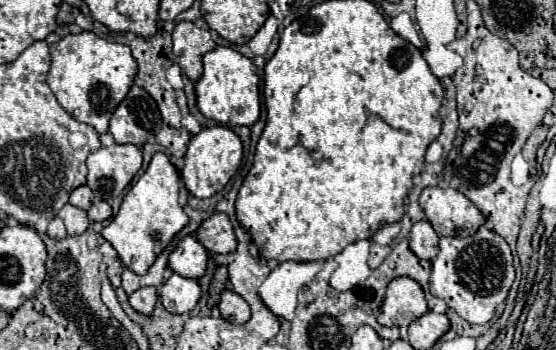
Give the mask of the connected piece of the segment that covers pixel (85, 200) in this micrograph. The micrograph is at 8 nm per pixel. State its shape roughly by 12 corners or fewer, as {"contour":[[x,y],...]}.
{"contour":[[90,187],[74,189],[70,205],[86,211],[92,205]]}

